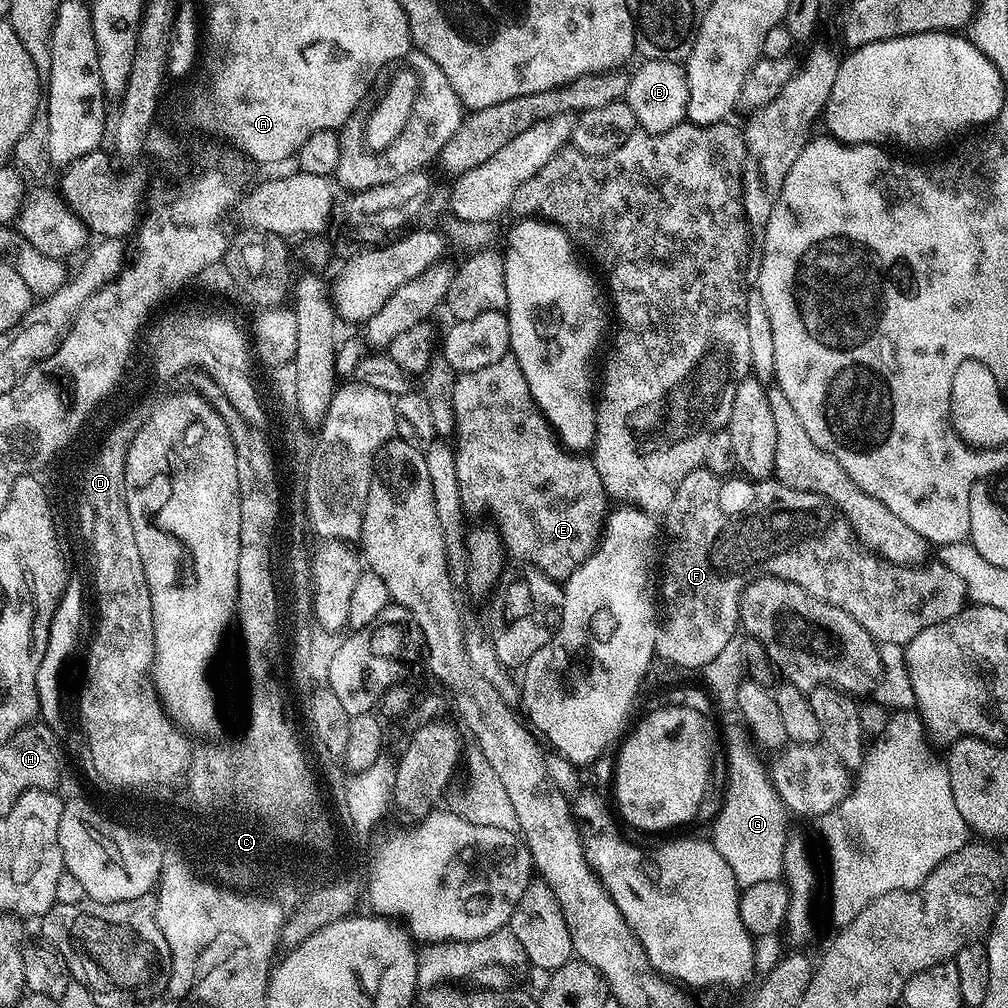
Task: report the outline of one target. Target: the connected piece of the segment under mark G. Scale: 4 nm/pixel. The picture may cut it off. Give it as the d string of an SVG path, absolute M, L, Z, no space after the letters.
M747 731L736 732L728 740L728 789L724 805L712 824L712 845L726 858L741 889L758 882L779 880L784 868L784 815L786 809L772 784L769 769L756 757L757 749Z

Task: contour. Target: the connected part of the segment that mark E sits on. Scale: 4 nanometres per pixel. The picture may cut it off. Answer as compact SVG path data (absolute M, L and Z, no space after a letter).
M509 354L498 362L490 366L482 366L482 370L473 372L462 372L457 375L456 385L453 390L453 414L456 419L454 439L456 438L456 448L454 444L454 455L456 457L456 473L458 474L458 486L460 487L460 499L466 502L467 507L473 508L476 512L489 512L499 535L502 537L503 551L509 557L521 560L524 566L531 566L535 571L545 574L549 579L563 582L568 580L574 570L586 558L591 556L596 550L597 544L602 539L605 521L608 519L610 511L610 497L608 491L602 486L602 478L598 474L596 465L592 463L587 455L577 454L569 450L560 442L553 431L548 419L540 412L540 407L530 394L530 386L526 386L526 378L522 374L522 366L518 366L515 356Z

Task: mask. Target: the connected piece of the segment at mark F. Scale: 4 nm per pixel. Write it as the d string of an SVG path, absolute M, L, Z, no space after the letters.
M701 466L696 468L678 486L678 494L674 494L674 502L670 502L667 512L662 516L662 532L668 535L668 549L664 552L664 577L658 580L658 600L662 605L662 638L656 642L656 656L659 659L669 660L672 664L677 664L680 668L696 668L703 670L708 663L713 662L718 654L726 649L726 644L730 642L733 636L737 635L738 625L740 624L740 596L744 592L750 580L757 580L760 576L773 576L779 580L789 580L802 590L814 594L816 600L826 602L830 606L838 606L838 610L846 610L858 626L862 626L872 636L872 639L884 644L900 644L906 646L910 638L918 638L921 630L932 628L937 622L946 622L955 620L958 613L965 611L966 608L966 588L963 580L958 578L957 574L947 568L946 565L939 562L929 563L925 572L896 572L895 569L877 567L872 560L864 560L859 552L853 550L853 544L848 540L848 532L845 531L845 524L838 519L836 510L822 496L813 492L803 492L794 490L790 486L781 484L775 478L753 482L747 478L725 478L716 476L709 472L707 468Z

